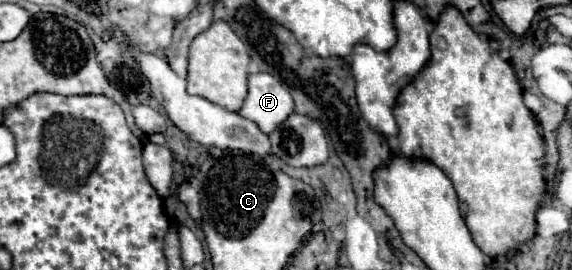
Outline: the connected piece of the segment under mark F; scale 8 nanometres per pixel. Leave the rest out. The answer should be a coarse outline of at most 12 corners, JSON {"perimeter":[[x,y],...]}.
{"perimeter":[[268,72],[248,76],[238,110],[264,134],[294,112],[288,86]]}

